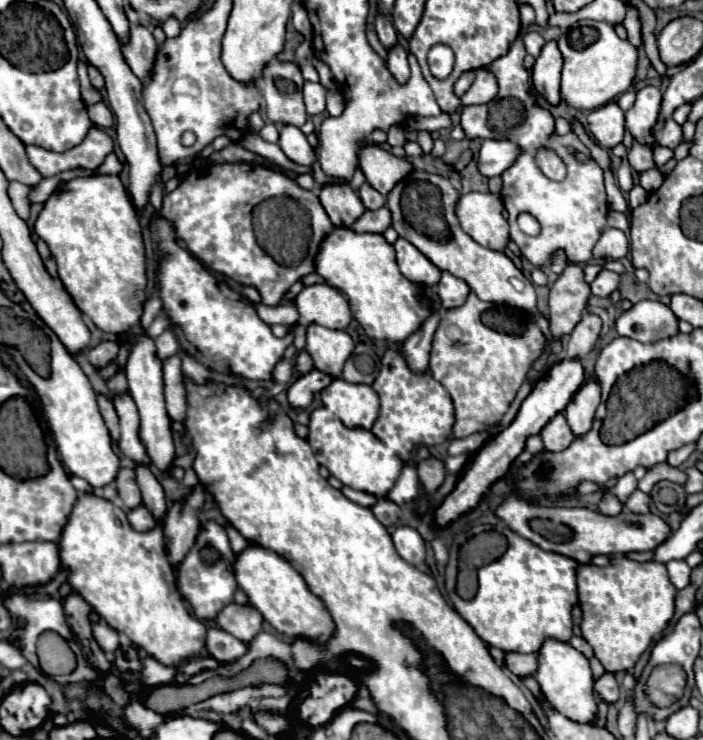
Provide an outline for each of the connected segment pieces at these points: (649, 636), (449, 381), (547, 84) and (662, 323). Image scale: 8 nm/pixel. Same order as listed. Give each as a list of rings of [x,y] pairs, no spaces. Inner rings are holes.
[[[614,557],[610,567],[598,567],[598,565],[580,565],[576,571],[576,583],[578,583],[578,603],[582,609],[582,637],[590,643],[594,649],[594,657],[604,665],[606,671],[630,671],[640,655],[652,645],[654,637],[660,635],[668,621],[674,615],[674,595],[676,589],[668,579],[668,571],[664,563],[656,561],[630,561],[626,557]]]
[[[470,293],[462,307],[446,311],[434,335],[430,375],[440,381],[452,397],[456,417],[452,435],[456,439],[486,431],[502,419],[520,385],[526,381],[534,361],[540,359],[546,347],[546,337],[536,323],[526,325],[524,335],[504,335],[482,325],[480,315],[490,306],[493,304],[480,301],[474,293]]]
[[[548,41],[532,67],[532,83],[538,95],[542,95],[550,105],[560,103],[560,69],[562,55],[556,41]]]
[[[640,301],[624,311],[616,321],[620,337],[638,339],[640,343],[654,343],[670,335],[678,335],[678,317],[660,301]]]

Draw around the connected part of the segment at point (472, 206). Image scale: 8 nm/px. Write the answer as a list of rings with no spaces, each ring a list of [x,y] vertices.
[[[468,193],[460,197],[456,215],[462,229],[482,247],[504,251],[510,235],[508,221],[502,215],[502,197],[494,193]]]

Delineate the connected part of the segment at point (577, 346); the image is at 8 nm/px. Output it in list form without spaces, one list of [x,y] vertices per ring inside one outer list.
[[[584,313],[582,321],[574,327],[574,331],[570,335],[568,357],[570,359],[584,359],[596,347],[600,327],[602,327],[602,321],[600,321],[598,315]]]

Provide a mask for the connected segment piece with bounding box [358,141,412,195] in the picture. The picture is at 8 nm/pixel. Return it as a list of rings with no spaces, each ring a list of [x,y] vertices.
[[[368,141],[358,149],[358,161],[366,181],[382,195],[386,195],[400,179],[412,171],[412,165],[406,159],[380,149],[380,145],[374,141]]]

